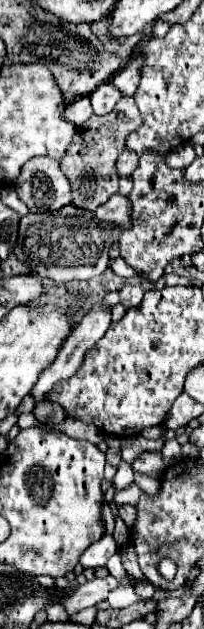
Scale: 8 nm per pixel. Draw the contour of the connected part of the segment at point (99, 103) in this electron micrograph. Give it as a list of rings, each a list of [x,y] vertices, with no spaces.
[[[106,82],[102,86],[98,86],[98,90],[94,90],[90,94],[92,100],[92,108],[96,116],[104,116],[110,110],[114,110],[114,104],[120,100],[120,92],[114,88],[112,82]]]

